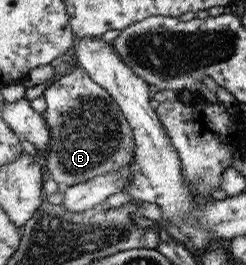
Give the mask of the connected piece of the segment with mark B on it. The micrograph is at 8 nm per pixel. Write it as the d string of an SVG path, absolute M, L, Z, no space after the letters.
M73 66L63 74L57 75L43 92L42 98L45 102L45 110L41 115L49 131L48 143L41 153L45 177L51 178L56 184L69 187L91 180L100 174L117 170L130 162L134 152L134 140L130 126L111 96L98 84L95 84L83 69Z

